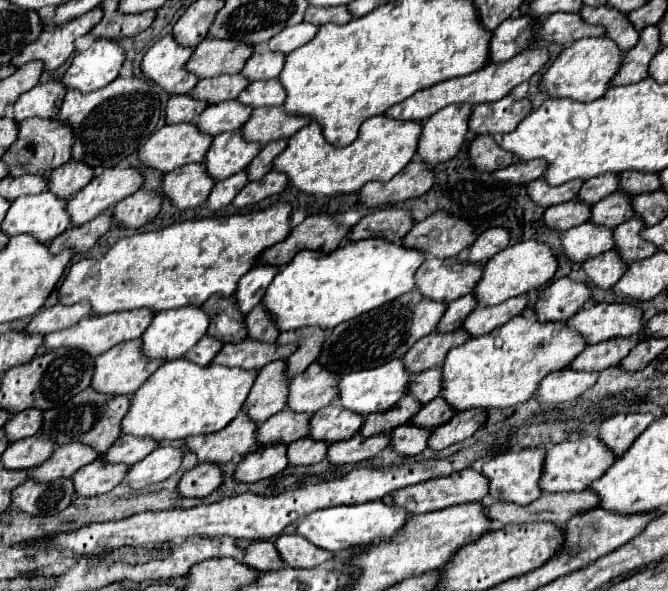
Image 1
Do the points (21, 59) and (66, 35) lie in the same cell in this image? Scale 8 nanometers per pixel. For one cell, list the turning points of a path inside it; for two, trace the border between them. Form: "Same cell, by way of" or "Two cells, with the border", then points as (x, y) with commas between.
Same cell, by way of (44, 52)

